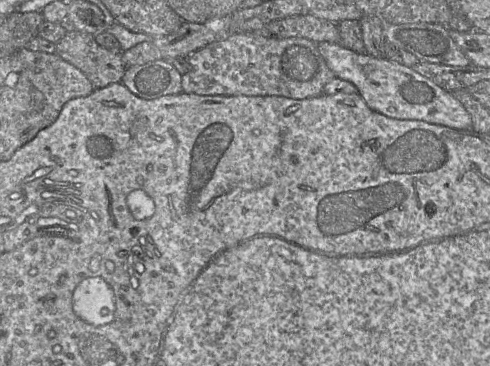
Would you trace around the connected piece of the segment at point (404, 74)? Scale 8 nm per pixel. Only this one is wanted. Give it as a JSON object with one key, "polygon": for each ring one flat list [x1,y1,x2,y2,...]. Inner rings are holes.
{"polygon":[[321,42,318,49,335,76,352,82,373,111,395,119,423,120,454,129,471,129,471,115,451,92,402,62,357,53,339,43]]}

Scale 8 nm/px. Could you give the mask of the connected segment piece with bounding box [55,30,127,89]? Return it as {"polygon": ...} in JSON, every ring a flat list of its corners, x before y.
{"polygon":[[68,30,65,36,55,45,55,53,81,70,95,89,121,82,127,68,123,61,122,52,112,52,100,46,92,34]]}

